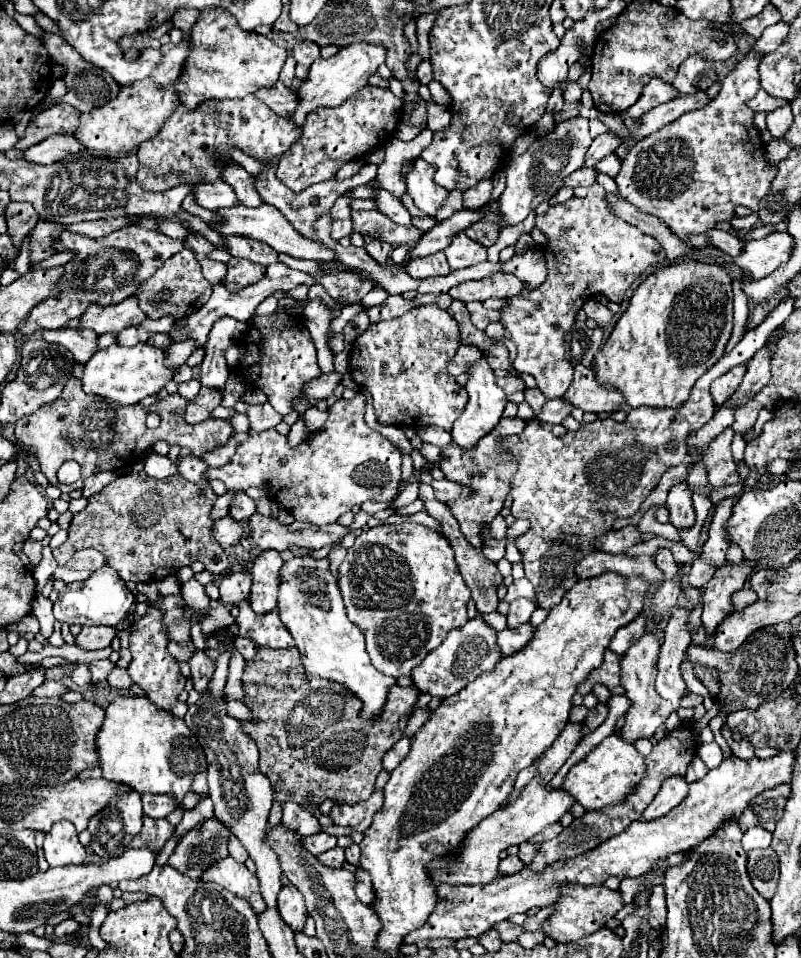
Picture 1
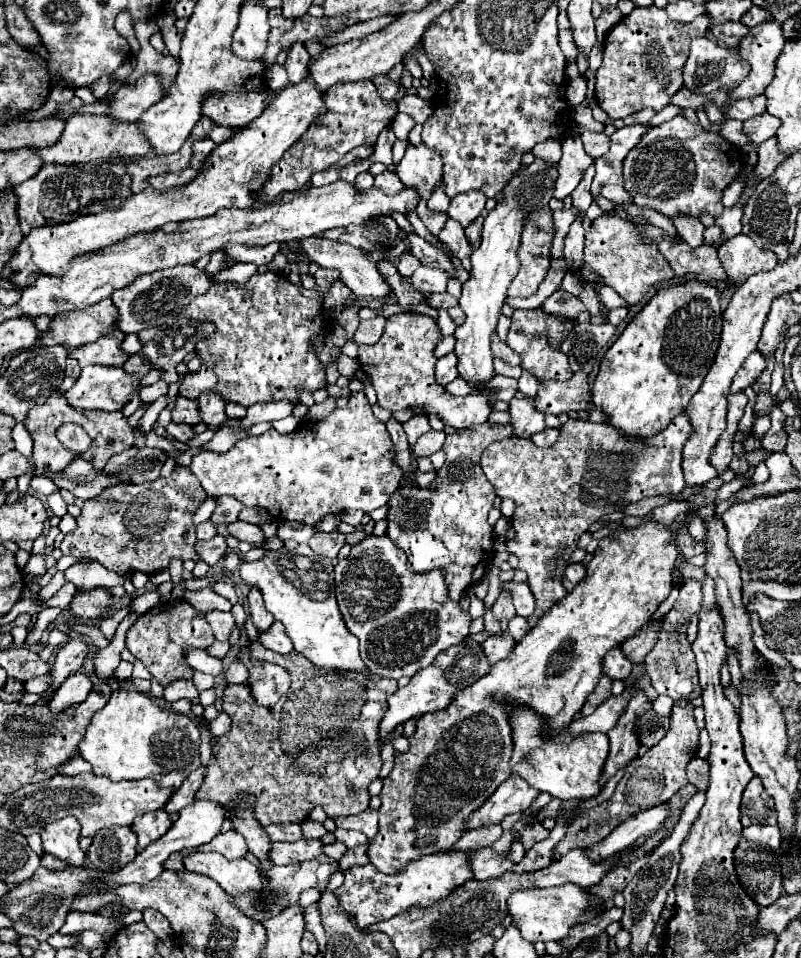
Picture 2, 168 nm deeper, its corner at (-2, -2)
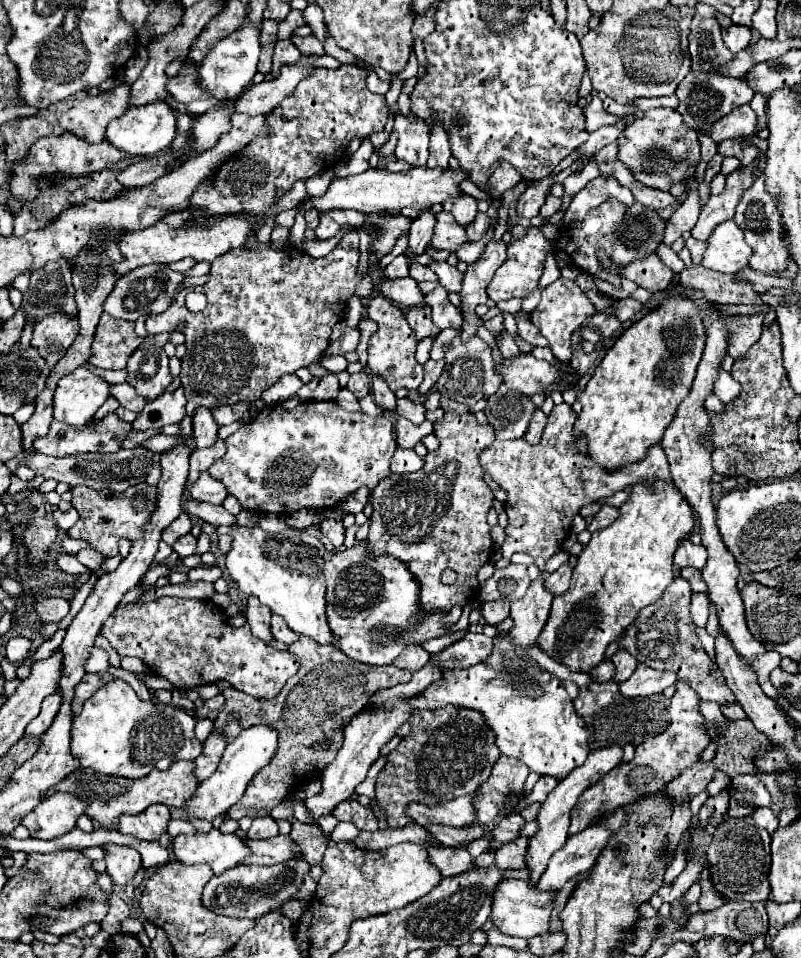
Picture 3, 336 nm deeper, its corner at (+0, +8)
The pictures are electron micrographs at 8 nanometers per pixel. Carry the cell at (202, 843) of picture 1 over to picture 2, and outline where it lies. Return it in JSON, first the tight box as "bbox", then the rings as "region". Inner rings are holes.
{"bbox":[163,850,193,870],"region":[[[183,850],[183,852],[175,852],[175,854],[171,854],[169,858],[167,858],[167,862],[163,862],[163,868],[165,870],[183,870],[185,866],[183,866],[183,858],[187,856],[187,854],[191,854],[193,850]]]}

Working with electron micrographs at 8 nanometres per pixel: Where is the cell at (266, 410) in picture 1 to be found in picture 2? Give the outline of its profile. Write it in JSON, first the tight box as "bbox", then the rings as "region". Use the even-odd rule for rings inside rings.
{"bbox":[203,426,247,452],"region":[[[223,426],[221,430],[217,430],[217,434],[213,434],[213,438],[207,444],[203,444],[203,448],[209,452],[227,452],[241,438],[247,438],[247,430],[235,432],[229,426]]]}

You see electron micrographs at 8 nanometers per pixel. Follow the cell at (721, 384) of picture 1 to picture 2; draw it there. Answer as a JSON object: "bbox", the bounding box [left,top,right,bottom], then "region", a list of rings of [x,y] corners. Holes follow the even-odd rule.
{"bbox":[731,350,767,392],"region":[[[755,350],[747,356],[747,360],[743,362],[743,366],[737,370],[733,384],[731,384],[731,392],[743,392],[745,386],[753,384],[757,380],[757,376],[767,368],[765,358]]]}

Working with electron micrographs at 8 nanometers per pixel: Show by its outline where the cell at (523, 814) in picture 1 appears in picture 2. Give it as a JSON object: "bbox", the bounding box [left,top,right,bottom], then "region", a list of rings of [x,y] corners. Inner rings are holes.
{"bbox":[335,852,473,928],"region":[[[439,852],[439,854],[429,854],[427,858],[409,862],[407,870],[401,870],[399,874],[391,874],[391,876],[379,874],[375,866],[365,864],[365,866],[351,866],[343,870],[343,876],[345,876],[343,886],[335,890],[335,896],[339,898],[339,906],[343,908],[343,912],[355,918],[355,926],[367,928],[375,922],[393,918],[395,914],[409,910],[411,906],[433,906],[439,898],[445,898],[447,894],[451,894],[451,890],[471,880],[473,872],[469,868],[469,854]]]}

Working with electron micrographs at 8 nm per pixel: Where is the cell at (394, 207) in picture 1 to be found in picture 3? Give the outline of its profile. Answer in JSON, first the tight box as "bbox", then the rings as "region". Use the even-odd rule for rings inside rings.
{"bbox":[429,262,463,292],"region":[[[429,262],[429,268],[439,276],[439,282],[441,282],[441,286],[445,286],[447,292],[461,290],[463,274],[455,266],[449,266],[447,262]]]}

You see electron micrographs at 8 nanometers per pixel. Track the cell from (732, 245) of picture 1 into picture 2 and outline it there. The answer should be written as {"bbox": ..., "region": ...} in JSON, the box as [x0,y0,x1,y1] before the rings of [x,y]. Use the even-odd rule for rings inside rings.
{"bbox":[671,218,703,246],"region":[[[671,218],[675,230],[679,232],[679,236],[691,244],[691,246],[701,246],[703,240],[703,224],[697,218]]]}

